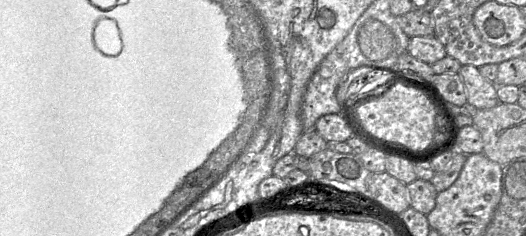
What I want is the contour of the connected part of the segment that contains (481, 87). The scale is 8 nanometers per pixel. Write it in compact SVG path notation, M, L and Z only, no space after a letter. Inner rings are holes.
M463 65L458 73L464 83L467 105L472 110L495 107L498 103L497 85L485 79L473 65Z

